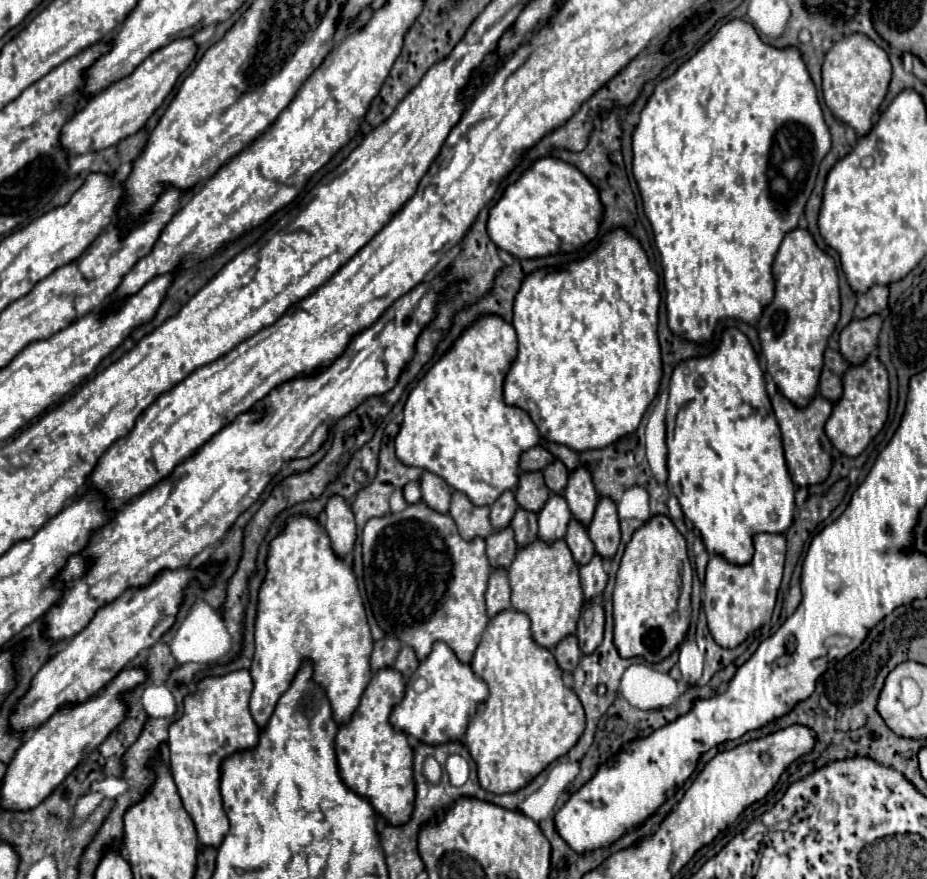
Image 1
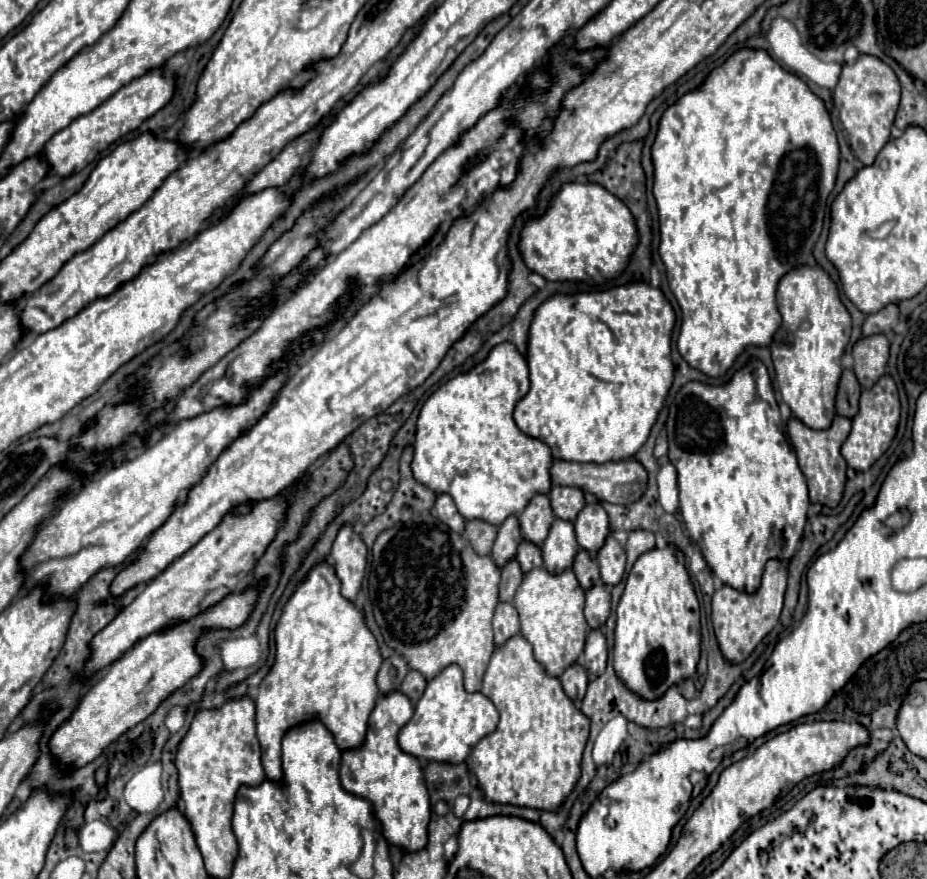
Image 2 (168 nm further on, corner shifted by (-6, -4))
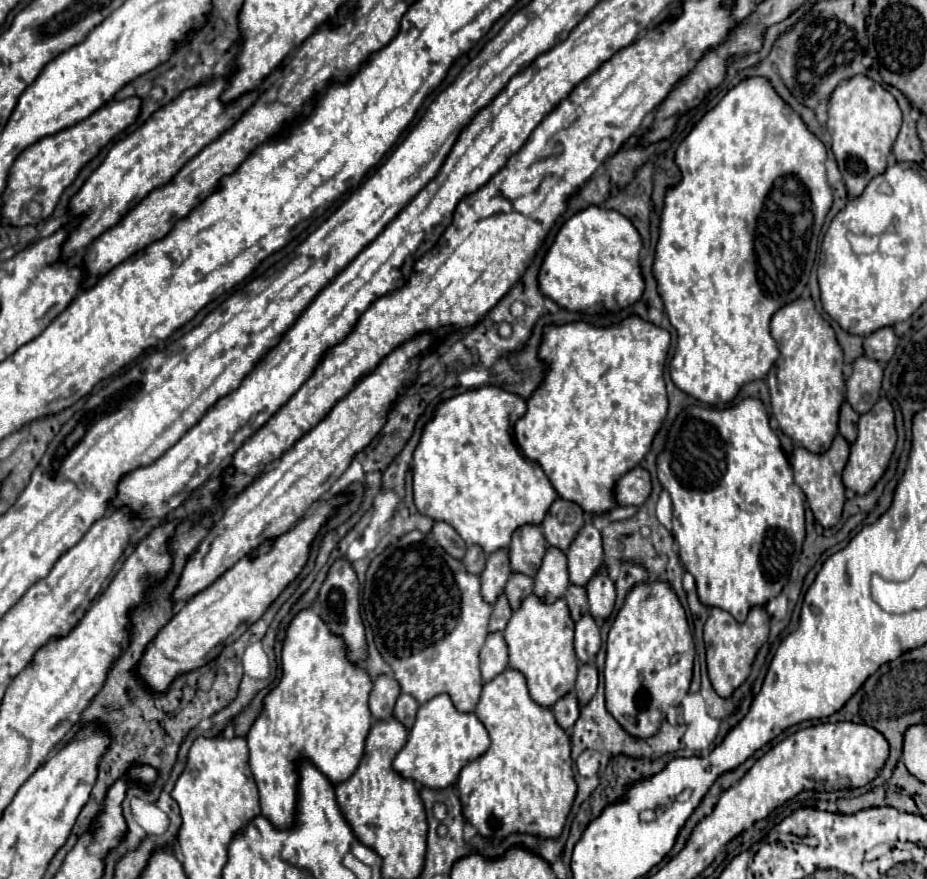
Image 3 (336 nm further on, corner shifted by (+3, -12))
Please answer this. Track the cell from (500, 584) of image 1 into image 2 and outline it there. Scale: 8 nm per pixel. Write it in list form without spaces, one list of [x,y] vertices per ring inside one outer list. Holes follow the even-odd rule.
[[[500,602],[496,612],[494,612],[494,644],[500,648],[502,644],[506,644],[512,636],[516,636],[520,632],[520,622],[518,622],[518,612],[512,604]]]

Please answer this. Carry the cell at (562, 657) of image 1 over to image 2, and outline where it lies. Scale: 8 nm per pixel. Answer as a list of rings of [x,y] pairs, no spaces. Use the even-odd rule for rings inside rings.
[[[574,664],[560,676],[560,682],[562,682],[566,696],[572,702],[580,702],[588,688],[588,672],[580,664]]]

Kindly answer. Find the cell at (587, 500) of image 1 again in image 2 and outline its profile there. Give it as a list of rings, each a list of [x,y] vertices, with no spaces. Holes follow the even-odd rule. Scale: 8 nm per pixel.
[[[586,504],[584,510],[578,514],[578,518],[574,520],[574,532],[580,550],[596,558],[598,550],[604,546],[610,534],[606,510],[600,504]]]

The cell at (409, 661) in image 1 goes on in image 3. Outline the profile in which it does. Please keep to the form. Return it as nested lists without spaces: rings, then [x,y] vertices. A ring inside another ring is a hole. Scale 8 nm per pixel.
[[[401,692],[399,698],[397,698],[397,704],[395,704],[395,718],[399,722],[403,722],[405,728],[411,728],[413,726],[413,716],[415,716],[417,708],[419,708],[417,700],[413,696]]]

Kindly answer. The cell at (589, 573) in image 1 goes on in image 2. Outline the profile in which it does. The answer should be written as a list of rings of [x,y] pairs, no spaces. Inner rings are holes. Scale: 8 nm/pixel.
[[[596,584],[586,592],[586,608],[584,616],[590,630],[600,630],[606,624],[606,618],[610,614],[610,592],[604,584]]]

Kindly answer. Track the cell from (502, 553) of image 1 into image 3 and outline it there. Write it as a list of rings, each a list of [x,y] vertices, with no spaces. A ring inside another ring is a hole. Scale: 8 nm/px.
[[[501,594],[501,596],[497,598],[497,602],[495,602],[495,606],[493,606],[489,630],[491,630],[491,632],[495,632],[495,630],[503,632],[505,626],[507,626],[507,622],[509,622],[509,618],[511,618],[511,612],[513,612],[513,610],[511,610],[511,606],[509,606],[507,596]]]

